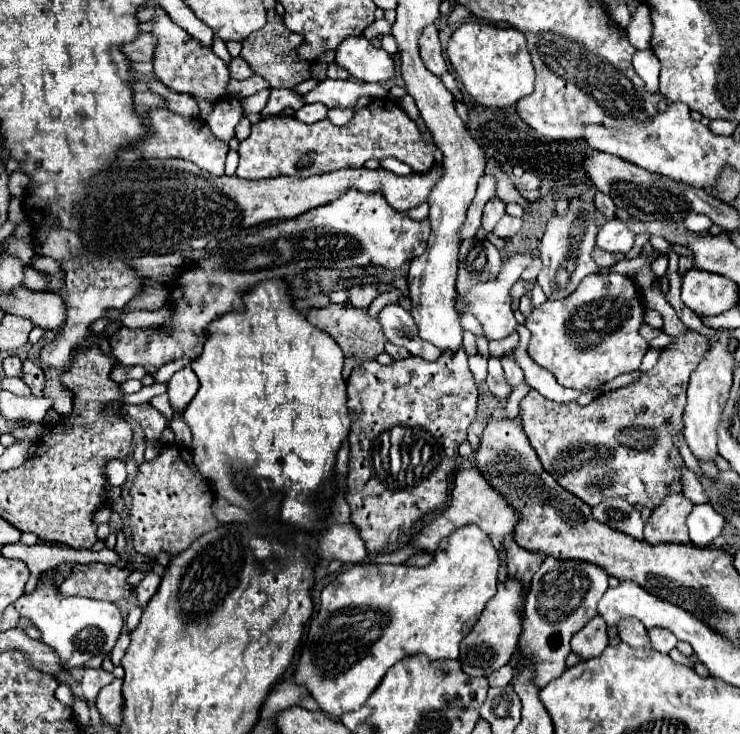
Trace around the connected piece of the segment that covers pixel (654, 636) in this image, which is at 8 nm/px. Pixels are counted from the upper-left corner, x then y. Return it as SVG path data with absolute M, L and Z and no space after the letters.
M660 627L650 629L650 639L652 639L652 649L656 649L660 653L668 653L678 643L678 639L672 635L672 631L660 629Z

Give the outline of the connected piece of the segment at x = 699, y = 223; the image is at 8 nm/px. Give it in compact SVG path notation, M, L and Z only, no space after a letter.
M688 213L682 223L694 233L702 233L704 229L710 229L710 225L712 225L712 221L706 215L698 215L698 213Z

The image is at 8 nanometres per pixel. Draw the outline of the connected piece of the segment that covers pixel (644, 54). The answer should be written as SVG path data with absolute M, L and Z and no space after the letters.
M650 49L644 51L636 51L632 65L636 69L636 73L642 77L642 81L646 83L648 91L658 91L658 73L660 73L660 63L656 59L656 55L652 55Z

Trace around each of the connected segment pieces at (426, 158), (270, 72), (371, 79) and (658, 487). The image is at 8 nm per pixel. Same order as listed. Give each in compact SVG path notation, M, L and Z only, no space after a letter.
M372 99L366 107L358 109L350 123L336 127L328 119L306 125L296 117L272 115L252 125L252 133L238 147L240 165L236 175L244 179L266 177L310 177L346 167L360 167L368 159L396 157L406 163L414 173L426 173L434 165L434 153L438 151L434 141L424 141L418 125L404 113L394 99Z
M274 17L272 21L268 21L260 31L248 35L242 41L242 51L240 57L252 67L252 71L256 75L262 75L270 87L286 87L286 89L294 89L298 83L310 79L312 73L312 65L310 61L300 59L298 55L298 47L304 43L304 37L298 33L292 33L284 27L282 19Z
M364 35L344 39L336 47L336 63L364 83L384 83L396 71L392 55L374 47Z
M692 333L680 337L662 351L662 357L656 363L656 367L644 373L638 379L638 383L602 393L586 407L580 407L576 401L556 403L540 395L536 389L530 389L528 395L520 401L520 417L524 423L524 431L530 439L530 445L536 449L544 469L550 471L566 491L580 497L590 507L608 497L626 497L628 503L632 505L640 503L642 507L656 509L664 501L664 497L680 493L678 467L682 465L682 457L670 437L682 429L688 379L690 373L704 359L706 349L708 341L704 335Z

